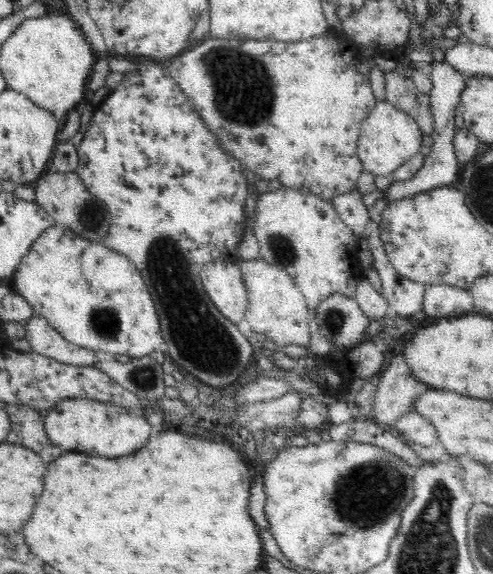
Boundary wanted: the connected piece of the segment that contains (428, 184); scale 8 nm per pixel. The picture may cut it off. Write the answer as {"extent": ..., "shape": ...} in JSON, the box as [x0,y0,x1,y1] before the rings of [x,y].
{"extent":[383,61,466,202],"shape":[[[434,61],[431,65],[432,88],[429,96],[434,114],[434,131],[430,134],[433,139],[432,150],[424,157],[421,170],[413,178],[391,182],[390,186],[384,190],[386,197],[383,199],[390,202],[434,188],[449,187],[451,182],[457,180],[457,174],[459,174],[460,164],[457,163],[457,155],[455,155],[455,147],[453,147],[454,134],[456,133],[455,109],[459,107],[461,94],[465,90],[466,77],[447,62]]]}

